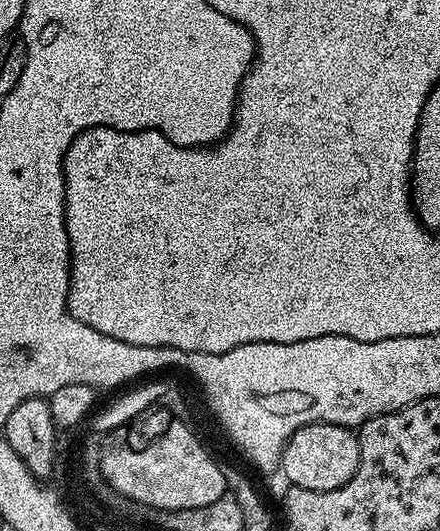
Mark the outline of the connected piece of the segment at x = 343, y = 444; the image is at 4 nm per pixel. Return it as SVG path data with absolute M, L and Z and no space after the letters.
M331 423L304 425L292 433L284 445L280 475L289 486L309 491L331 491L340 489L356 473L360 465L360 445L358 436L349 427Z

